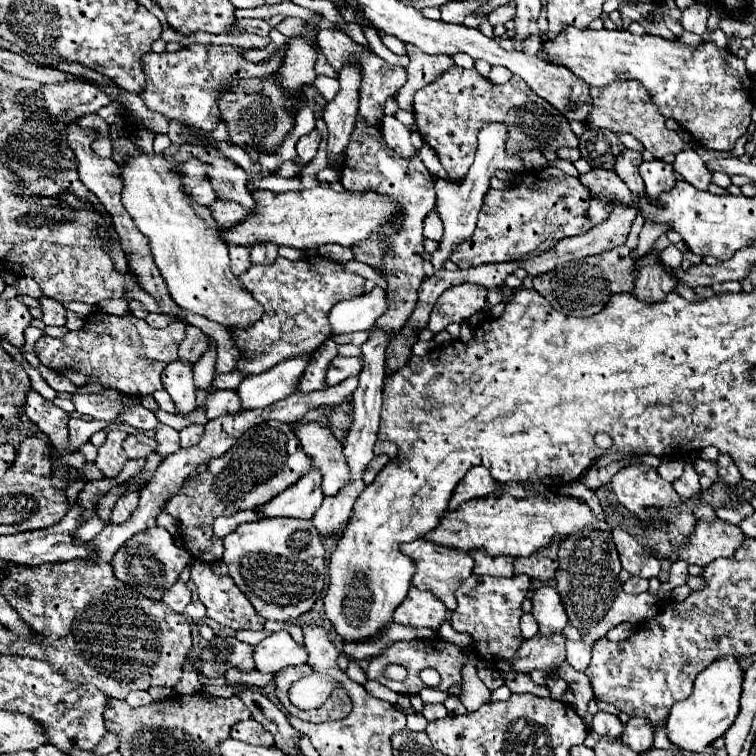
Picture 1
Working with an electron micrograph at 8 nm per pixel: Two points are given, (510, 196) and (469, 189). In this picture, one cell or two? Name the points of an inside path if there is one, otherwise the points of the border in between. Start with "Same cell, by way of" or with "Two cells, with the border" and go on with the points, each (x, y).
Two cells, with the border (450, 259), (452, 252), (455, 252), (455, 249), (461, 243), (472, 237), (477, 226), (480, 210), (482, 209), (484, 196), (491, 188)

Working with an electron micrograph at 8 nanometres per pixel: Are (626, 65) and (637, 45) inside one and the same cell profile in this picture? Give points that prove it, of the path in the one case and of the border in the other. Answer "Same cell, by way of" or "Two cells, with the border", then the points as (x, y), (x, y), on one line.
Same cell, by way of (636, 56)

